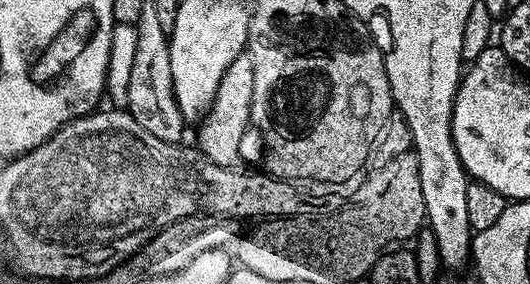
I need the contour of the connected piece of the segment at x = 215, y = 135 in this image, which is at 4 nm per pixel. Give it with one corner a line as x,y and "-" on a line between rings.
246,52
235,56
231,64
227,64
227,72
223,72
223,80
219,80
219,88
215,88
215,100
209,110
200,119
196,127
198,150
211,160
211,164
236,167
241,158
241,141
245,133
250,133
251,92
255,88
255,64
251,64
251,56

